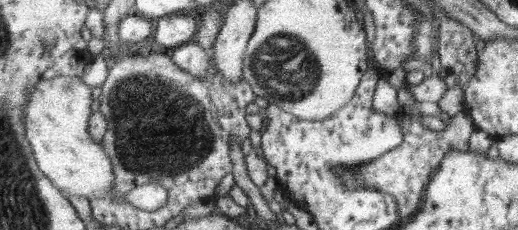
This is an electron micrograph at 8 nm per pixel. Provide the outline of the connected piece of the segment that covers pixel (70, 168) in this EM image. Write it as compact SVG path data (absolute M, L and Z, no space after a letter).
M59 76L40 81L24 109L27 137L39 167L66 198L106 198L116 186L111 158L89 133L92 102L92 87L82 76Z

